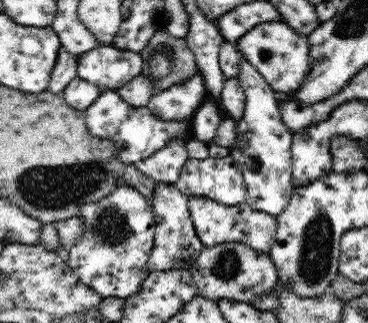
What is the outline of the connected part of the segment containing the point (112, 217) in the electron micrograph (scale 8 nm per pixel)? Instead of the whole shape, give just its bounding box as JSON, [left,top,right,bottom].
[68,184,155,299]

